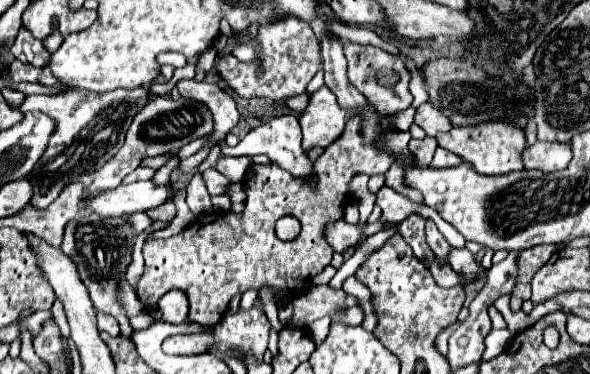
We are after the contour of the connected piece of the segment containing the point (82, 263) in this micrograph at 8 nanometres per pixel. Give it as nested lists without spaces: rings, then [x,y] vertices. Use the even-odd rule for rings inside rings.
[[[87,213],[81,219],[67,223],[65,233],[63,233],[63,243],[61,243],[61,249],[75,261],[79,275],[81,275],[81,281],[85,283],[85,287],[91,293],[91,301],[93,301],[95,309],[99,309],[103,313],[111,313],[121,325],[121,335],[127,339],[131,339],[133,329],[131,329],[121,305],[115,301],[115,293],[117,293],[119,275],[131,263],[133,237],[135,237],[135,233],[131,231],[125,217],[101,219],[93,213]]]

